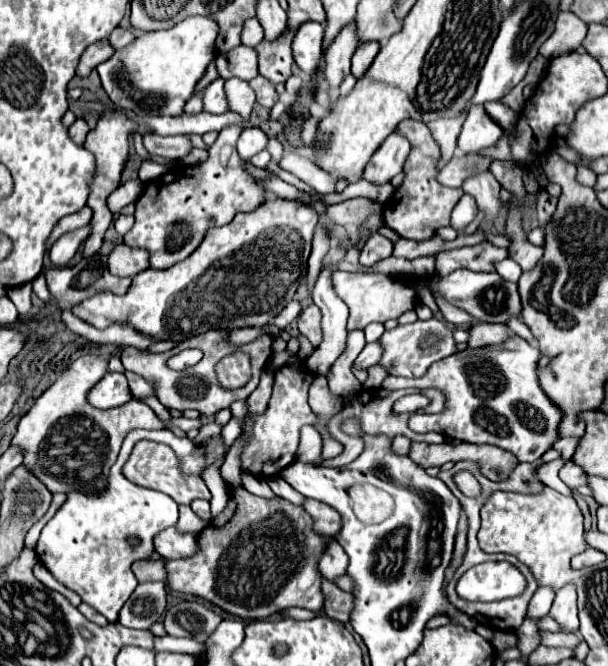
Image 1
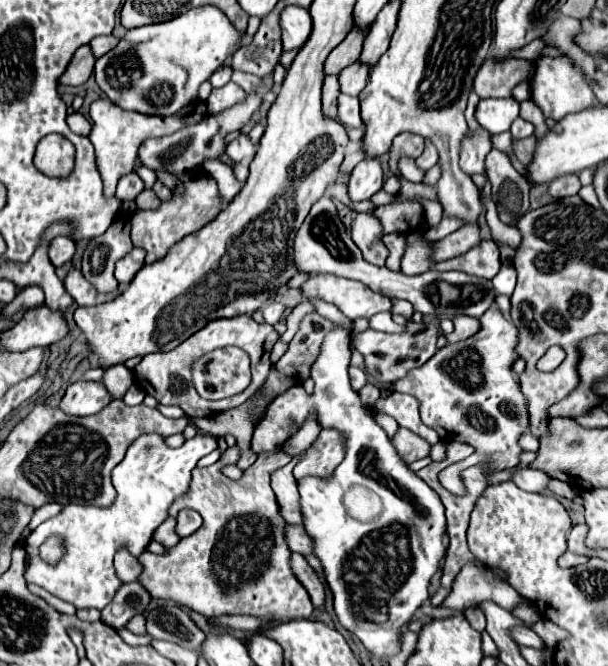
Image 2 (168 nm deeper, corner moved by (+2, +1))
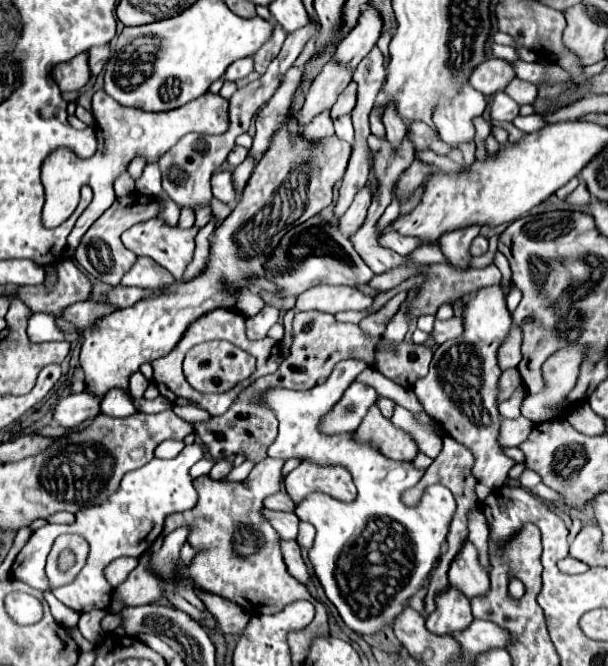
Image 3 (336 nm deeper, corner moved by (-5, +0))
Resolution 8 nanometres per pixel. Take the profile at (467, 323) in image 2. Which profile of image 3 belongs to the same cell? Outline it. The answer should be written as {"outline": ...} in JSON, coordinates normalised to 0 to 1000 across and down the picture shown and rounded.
{"outline":[[[740,477],[740,480],[717,480],[714,483],[714,495],[711,495],[711,508],[717,517],[730,517],[740,508],[750,508],[760,502],[760,480],[757,477]]]}

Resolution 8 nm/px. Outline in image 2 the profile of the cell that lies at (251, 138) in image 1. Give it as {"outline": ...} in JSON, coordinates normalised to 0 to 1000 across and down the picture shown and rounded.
{"outline":[[[396,200],[390,209],[383,209],[383,212],[373,218],[373,233],[377,233],[387,245],[393,245],[393,242],[400,242],[400,239],[416,239],[419,230],[423,230],[423,215],[416,215],[413,206],[403,203],[403,200]]]}

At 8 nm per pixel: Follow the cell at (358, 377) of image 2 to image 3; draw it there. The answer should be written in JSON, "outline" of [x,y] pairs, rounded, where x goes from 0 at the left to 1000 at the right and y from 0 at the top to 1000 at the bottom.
{"outline":[[[579,574],[566,595],[546,610],[546,616],[526,631],[526,649],[533,652],[566,652],[566,649],[586,649],[595,628],[602,625],[605,613],[618,604],[622,592],[612,580]]]}

